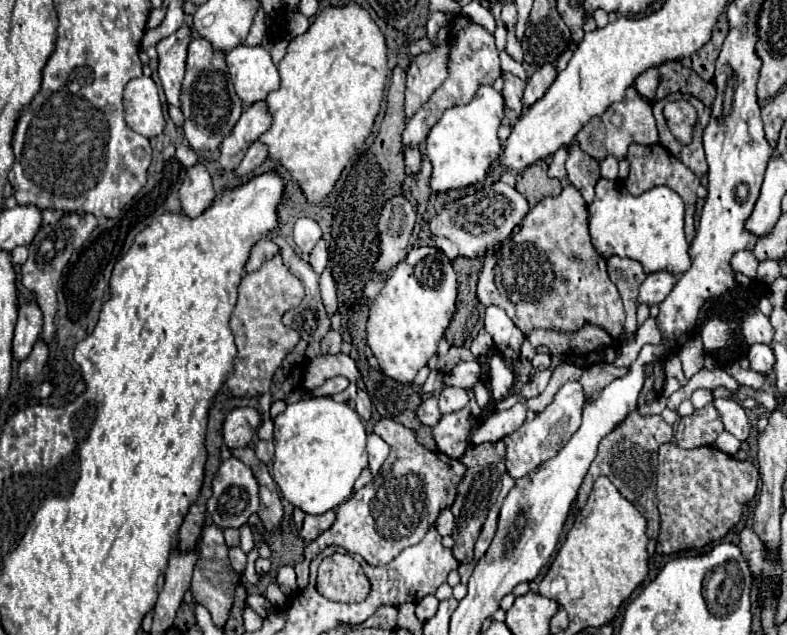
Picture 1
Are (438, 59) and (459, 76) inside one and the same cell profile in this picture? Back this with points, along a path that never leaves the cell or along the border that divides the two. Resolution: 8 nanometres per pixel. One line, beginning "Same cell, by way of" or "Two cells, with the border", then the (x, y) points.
Two cells, with the border (407, 119), (412, 118), (448, 78), (450, 44)

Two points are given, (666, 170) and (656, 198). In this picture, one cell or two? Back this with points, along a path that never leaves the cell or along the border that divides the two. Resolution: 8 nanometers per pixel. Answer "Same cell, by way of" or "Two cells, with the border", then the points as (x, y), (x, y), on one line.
Two cells, with the border (623, 181), (626, 190), (634, 196), (641, 196), (644, 192), (659, 185), (670, 187), (674, 192), (677, 192), (685, 204), (685, 237), (689, 243)

